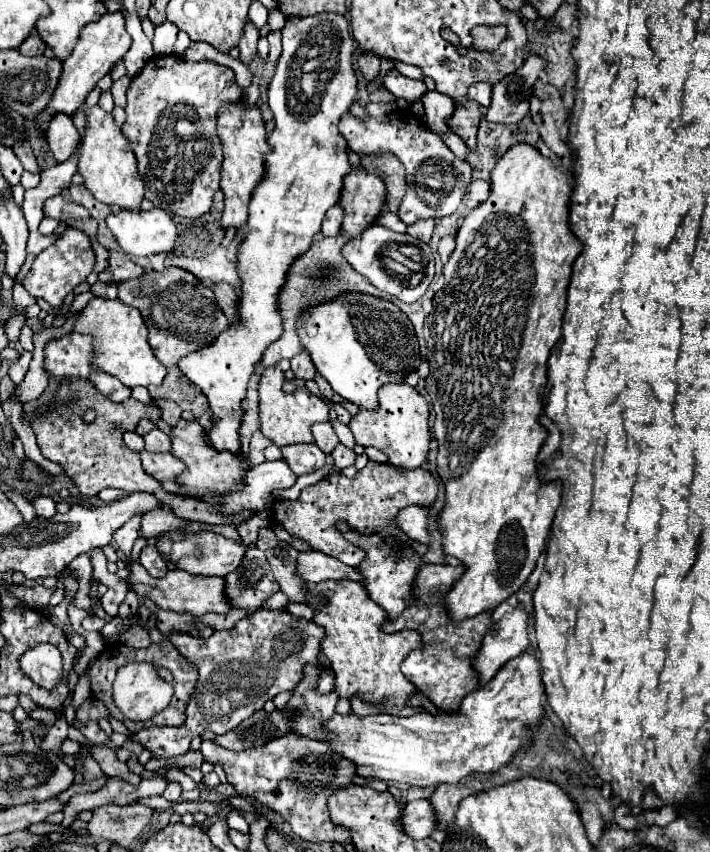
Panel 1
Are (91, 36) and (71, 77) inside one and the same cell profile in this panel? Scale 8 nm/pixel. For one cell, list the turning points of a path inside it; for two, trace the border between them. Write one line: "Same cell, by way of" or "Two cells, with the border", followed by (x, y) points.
Same cell, by way of (78, 72)

